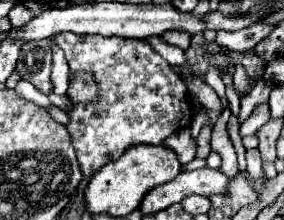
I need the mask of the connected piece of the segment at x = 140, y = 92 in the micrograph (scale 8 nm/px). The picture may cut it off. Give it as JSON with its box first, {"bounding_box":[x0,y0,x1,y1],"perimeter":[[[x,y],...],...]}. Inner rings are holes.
{"bounding_box":[56,32,196,178],"perimeter":[[[60,32],[56,34],[56,44],[64,50],[72,74],[88,72],[98,86],[98,98],[94,102],[84,104],[68,98],[70,122],[66,128],[84,178],[90,178],[104,164],[120,158],[128,146],[160,144],[194,120],[196,112],[186,82],[148,40]]]}

